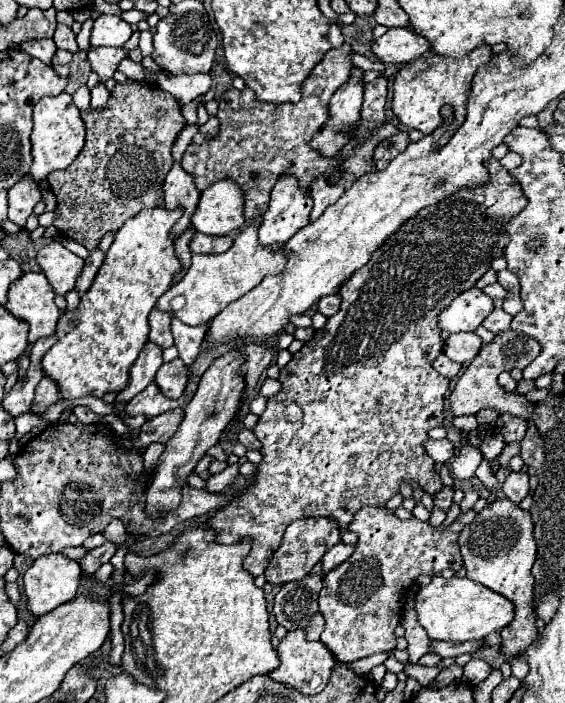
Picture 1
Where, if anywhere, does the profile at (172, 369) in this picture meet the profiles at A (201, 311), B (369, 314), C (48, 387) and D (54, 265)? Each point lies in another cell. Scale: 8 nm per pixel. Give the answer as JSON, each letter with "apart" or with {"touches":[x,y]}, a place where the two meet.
{"A":"apart","B":"apart","C":"apart","D":"apart"}

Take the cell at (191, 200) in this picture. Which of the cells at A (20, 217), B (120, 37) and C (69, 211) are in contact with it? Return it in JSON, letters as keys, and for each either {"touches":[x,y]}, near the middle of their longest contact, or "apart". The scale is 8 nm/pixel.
{"A":"apart","B":"apart","C":{"touches":[163,184]}}

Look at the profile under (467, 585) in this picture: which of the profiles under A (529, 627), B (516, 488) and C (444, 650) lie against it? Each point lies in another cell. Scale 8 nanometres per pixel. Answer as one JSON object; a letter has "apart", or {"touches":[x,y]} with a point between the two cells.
{"A":{"touches":[497,593]},"B":"apart","C":{"touches":[455,642]}}

